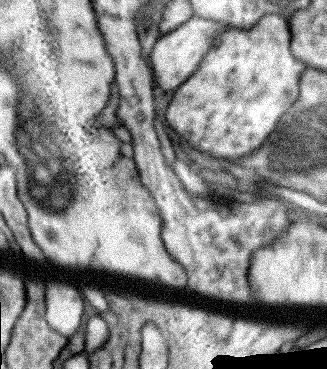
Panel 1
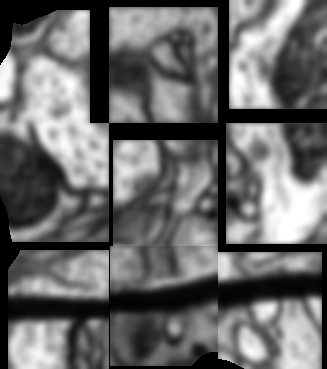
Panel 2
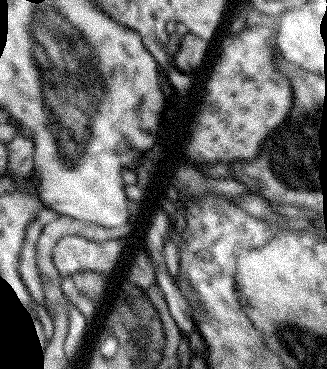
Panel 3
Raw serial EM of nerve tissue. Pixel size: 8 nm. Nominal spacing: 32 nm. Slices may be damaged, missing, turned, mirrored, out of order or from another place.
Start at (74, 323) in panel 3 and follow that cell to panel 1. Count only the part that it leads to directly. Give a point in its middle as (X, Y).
(64, 302)

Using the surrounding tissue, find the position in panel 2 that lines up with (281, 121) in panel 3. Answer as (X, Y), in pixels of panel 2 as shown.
(44, 151)

